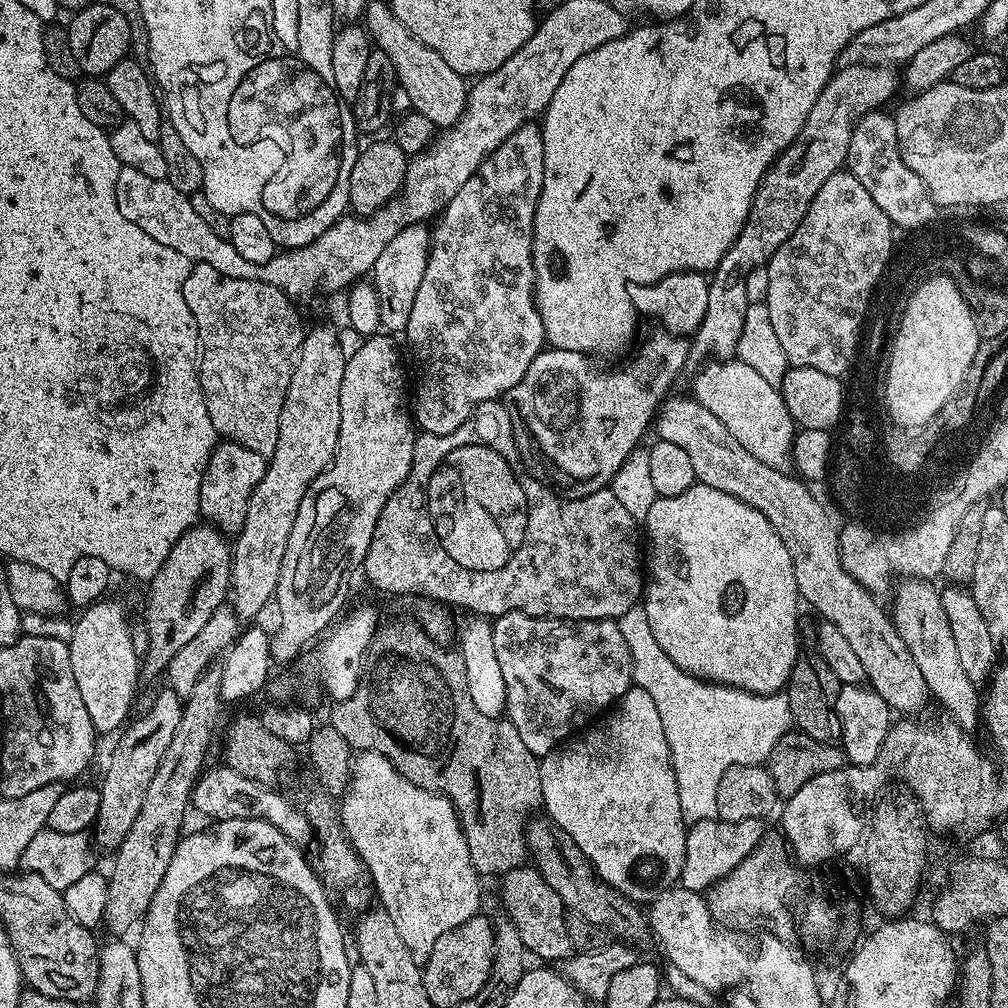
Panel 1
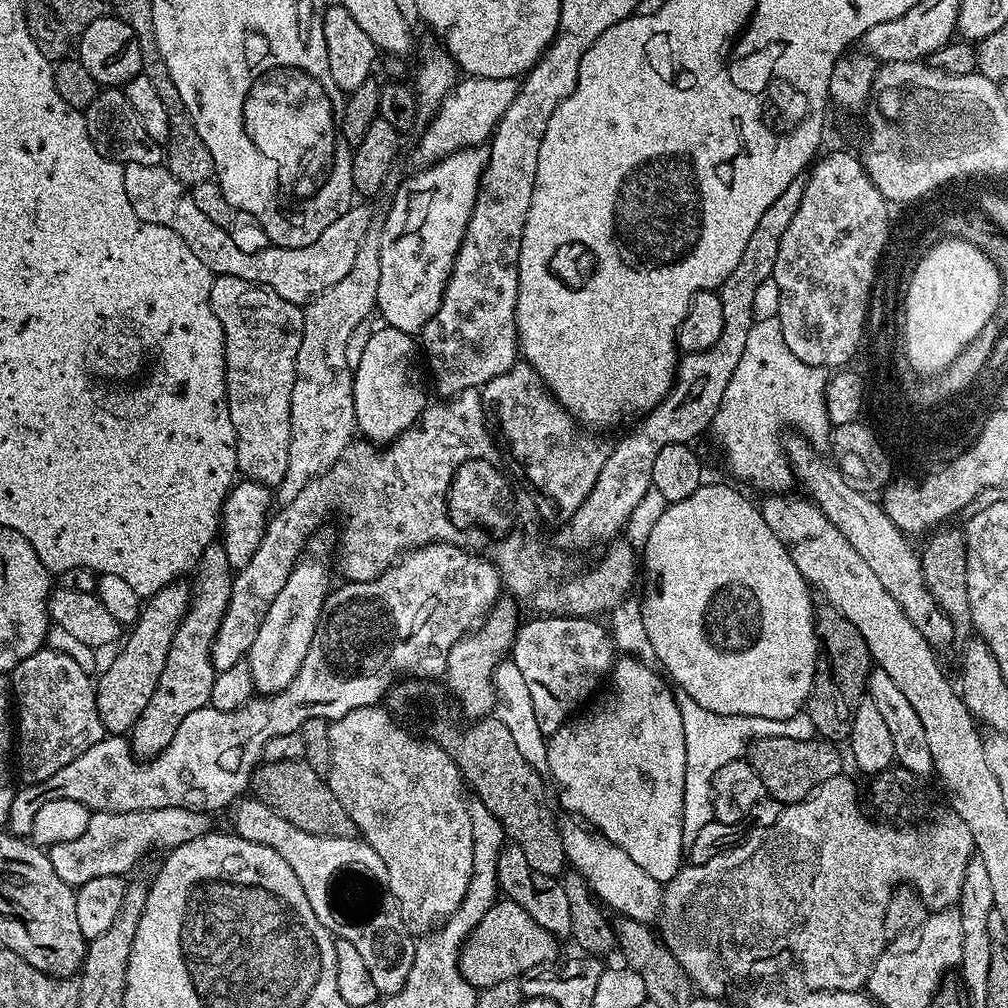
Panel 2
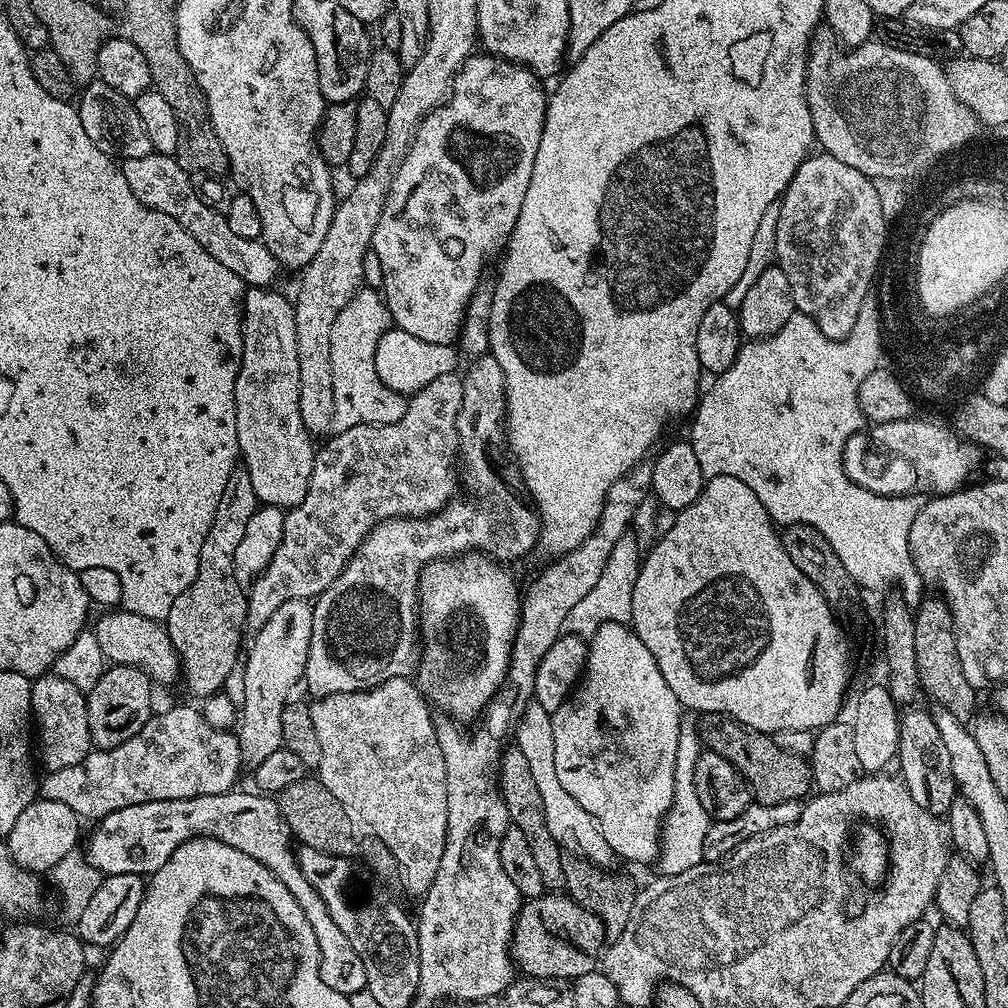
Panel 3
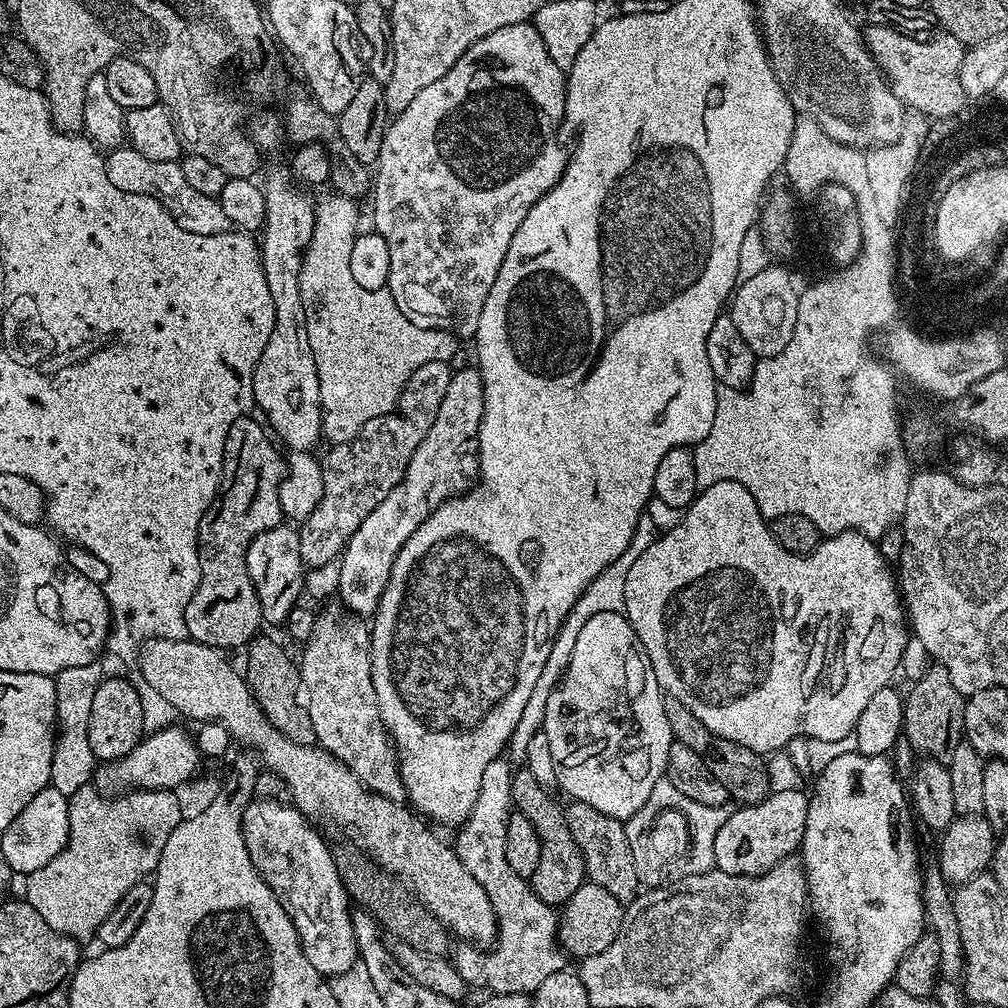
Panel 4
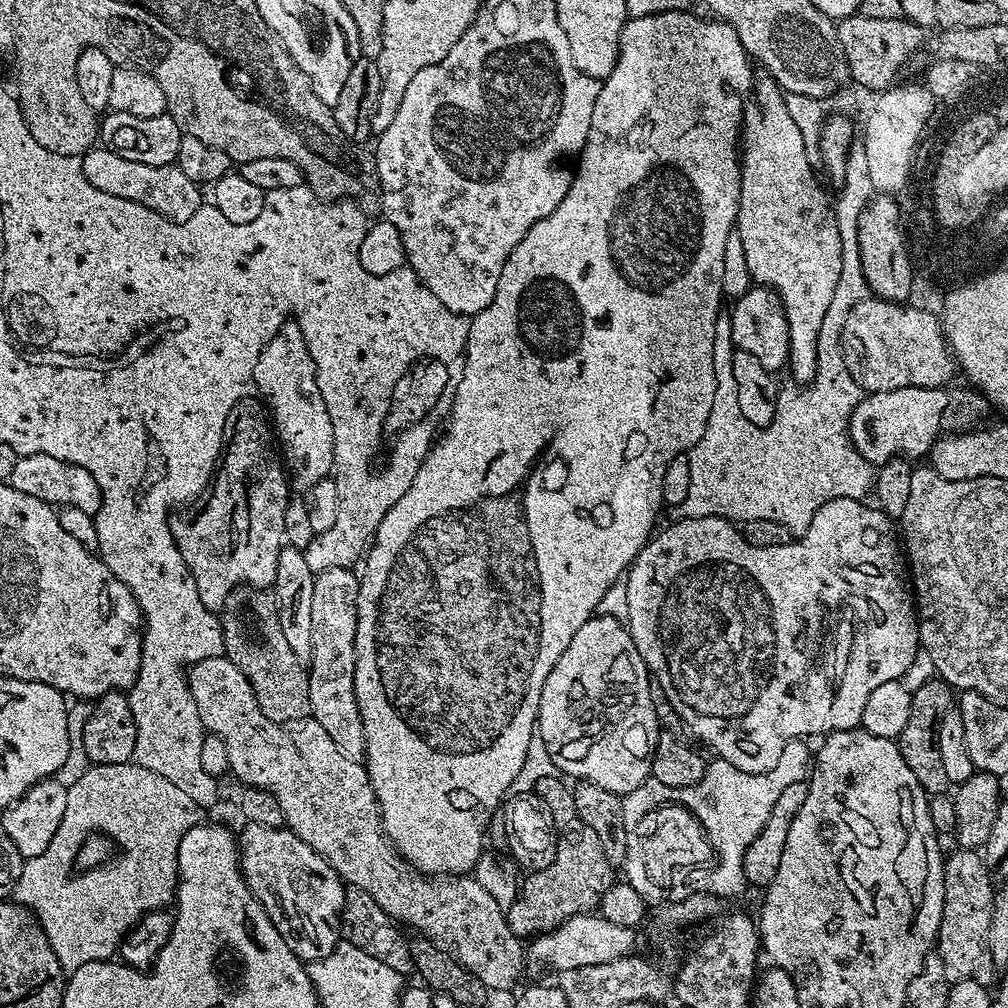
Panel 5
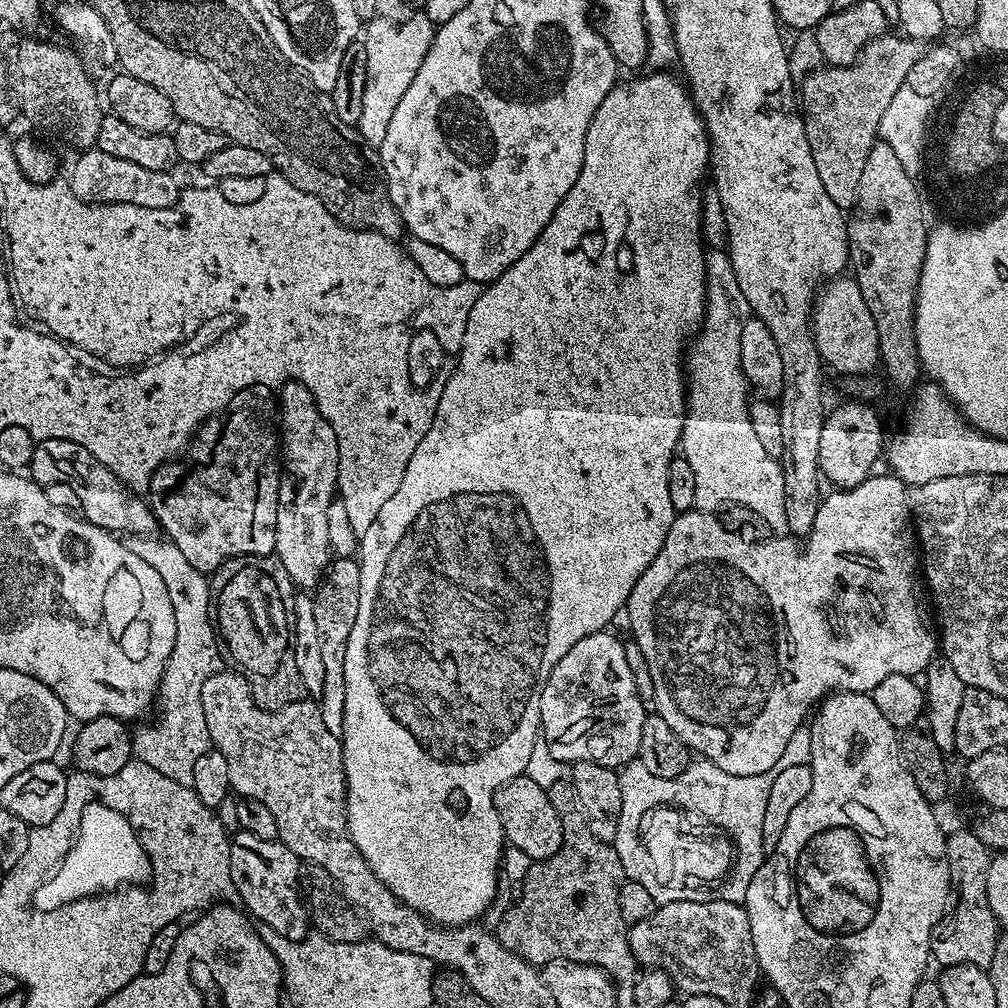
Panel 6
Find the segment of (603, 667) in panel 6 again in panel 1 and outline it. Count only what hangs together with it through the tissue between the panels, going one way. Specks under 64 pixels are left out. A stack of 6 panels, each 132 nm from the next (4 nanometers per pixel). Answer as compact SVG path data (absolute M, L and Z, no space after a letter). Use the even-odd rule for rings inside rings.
M633 686L604 719L585 727L540 760L543 811L547 819L574 838L578 850L586 854L596 869L597 877L623 896L633 895L636 880L632 877L632 867L647 856L664 867L660 872L664 886L675 885L682 874L682 858L686 858L686 821L678 802L672 751L666 742L666 730L662 730L658 706L654 706L654 698L644 688Z

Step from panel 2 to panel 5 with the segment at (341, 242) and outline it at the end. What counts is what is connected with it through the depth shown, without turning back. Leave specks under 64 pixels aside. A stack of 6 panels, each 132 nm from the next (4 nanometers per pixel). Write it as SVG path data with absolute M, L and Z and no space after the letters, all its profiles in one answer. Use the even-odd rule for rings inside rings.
M96 146L84 153L80 165L90 186L98 186L98 190L106 190L106 194L114 194L116 198L130 198L130 202L138 202L176 224L186 222L202 207L201 185L186 178L175 164L146 166L146 162L130 162L130 158L122 158L122 154Z

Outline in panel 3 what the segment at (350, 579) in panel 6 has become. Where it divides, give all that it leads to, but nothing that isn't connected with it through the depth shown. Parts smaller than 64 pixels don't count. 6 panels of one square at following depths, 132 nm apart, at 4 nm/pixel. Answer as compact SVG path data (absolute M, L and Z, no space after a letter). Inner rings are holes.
M401 678L387 680L378 686L368 688L365 692L339 692L313 699L310 704L310 718L314 718L314 730L318 734L318 743L322 746L322 762L318 769L318 778L342 802L346 814L355 820L357 825L368 827L367 831L373 836L386 842L386 850L394 854L394 862L399 872L404 888L415 898L423 898L434 882L434 874L438 874L438 862L442 862L442 850L446 846L446 762L442 754L442 746L436 733L437 721L432 720L433 709L429 701L422 695L419 687L411 679Z

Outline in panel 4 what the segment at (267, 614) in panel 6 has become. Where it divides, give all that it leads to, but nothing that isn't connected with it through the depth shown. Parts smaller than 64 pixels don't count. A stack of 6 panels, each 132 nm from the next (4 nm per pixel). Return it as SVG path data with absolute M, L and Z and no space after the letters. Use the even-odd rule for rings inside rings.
M264 634L257 635L247 645L248 672L246 679L251 688L258 706L266 714L266 718L279 732L286 734L290 742L299 744L316 744L314 726L310 722L307 703L302 702L302 685L300 682L300 670L295 659L292 660L284 653L280 644L267 640Z

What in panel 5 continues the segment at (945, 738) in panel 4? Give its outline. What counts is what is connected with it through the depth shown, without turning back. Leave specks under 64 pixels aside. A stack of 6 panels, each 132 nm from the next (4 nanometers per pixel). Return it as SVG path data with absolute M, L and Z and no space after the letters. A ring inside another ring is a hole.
M933 678L933 680L926 681L925 684L918 685L917 688L913 687L911 693L910 718L906 718L906 726L898 737L900 753L902 758L906 758L906 766L910 766L914 778L918 778L922 790L932 798L942 796L949 791L950 785L946 778L942 757L938 755L936 731L942 722L942 718L946 718L946 714L953 711L954 689L945 680Z

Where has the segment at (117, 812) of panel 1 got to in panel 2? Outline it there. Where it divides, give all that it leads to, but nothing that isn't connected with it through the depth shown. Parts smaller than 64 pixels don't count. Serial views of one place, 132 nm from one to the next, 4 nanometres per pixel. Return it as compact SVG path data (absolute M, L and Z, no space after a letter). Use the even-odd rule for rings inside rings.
M209 544L200 556L200 563L195 565L196 585L193 583L190 588L188 612L172 636L170 650L166 654L166 666L162 666L162 678L158 678L154 698L146 702L146 710L142 710L131 730L130 743L137 757L160 755L166 746L170 746L170 738L174 738L174 730L178 730L186 714L194 714L194 710L209 707L210 690L214 690L217 674L212 664L212 643L218 634L218 626L222 626L222 618L230 602L233 575L234 569L227 561L222 544Z

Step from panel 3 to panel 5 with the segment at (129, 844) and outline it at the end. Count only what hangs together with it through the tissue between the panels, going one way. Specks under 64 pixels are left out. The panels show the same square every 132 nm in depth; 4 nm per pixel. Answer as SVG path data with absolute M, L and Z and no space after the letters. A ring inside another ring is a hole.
M245 823L243 827L244 829L238 832L240 873L244 875L248 889L254 894L254 898L258 898L270 922L274 922L274 930L282 934L282 942L290 946L296 957L305 962L326 958L342 940L340 911L344 905L344 881L319 854L310 850L310 846L306 846L306 842L302 842L302 838L298 838L298 834L291 832L288 827L271 828L251 823Z

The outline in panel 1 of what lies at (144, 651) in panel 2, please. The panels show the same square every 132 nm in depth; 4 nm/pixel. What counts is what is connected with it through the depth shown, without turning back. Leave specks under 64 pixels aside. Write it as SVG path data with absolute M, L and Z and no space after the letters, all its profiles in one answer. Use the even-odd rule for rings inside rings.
M197 524L185 536L178 538L178 542L174 542L166 562L162 562L158 574L154 574L146 584L148 605L144 608L142 620L147 625L150 642L148 652L142 658L142 676L145 681L152 680L155 676L163 677L174 654L177 654L186 642L190 642L190 638L194 638L194 634L198 634L198 630L202 630L206 622L210 622L214 610L225 607L230 596L231 578L232 544L229 537L215 525Z

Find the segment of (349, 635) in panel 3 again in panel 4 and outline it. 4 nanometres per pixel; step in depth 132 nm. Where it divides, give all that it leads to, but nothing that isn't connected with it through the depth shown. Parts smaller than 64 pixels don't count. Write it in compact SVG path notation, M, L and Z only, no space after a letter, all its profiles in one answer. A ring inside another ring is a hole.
M457 367L442 398L442 406L438 406L438 414L434 414L434 426L430 426L426 438L418 442L418 450L414 450L414 458L410 458L402 482L398 482L398 486L394 486L394 490L390 490L390 494L386 494L386 498L382 498L382 502L378 502L375 510L364 519L362 526L354 530L339 557L338 596L347 611L361 618L371 617L386 590L394 558L398 558L398 550L402 550L406 538L422 526L424 519L439 504L473 487L480 470L478 430L483 409L484 387L479 368Z

